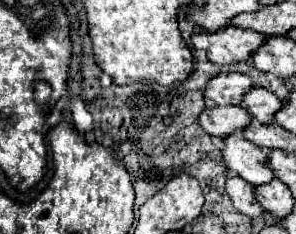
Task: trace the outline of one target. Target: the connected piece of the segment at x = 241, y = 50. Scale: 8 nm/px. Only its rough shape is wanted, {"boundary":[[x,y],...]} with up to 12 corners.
{"boundary":[[238,27],[192,35],[218,65],[248,61],[262,35]]}

